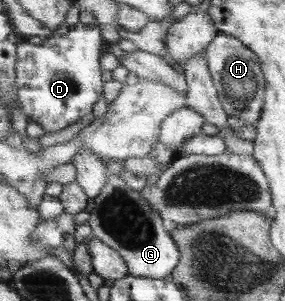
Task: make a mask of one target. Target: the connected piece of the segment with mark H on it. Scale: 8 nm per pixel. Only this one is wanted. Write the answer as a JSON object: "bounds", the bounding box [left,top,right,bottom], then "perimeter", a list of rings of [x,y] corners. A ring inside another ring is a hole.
{"bounds":[205,32,267,124],"perimeter":[[[220,32],[205,52],[210,73],[225,110],[230,116],[237,116],[247,124],[259,122],[266,103],[267,92],[267,77],[259,56],[241,40]]]}

